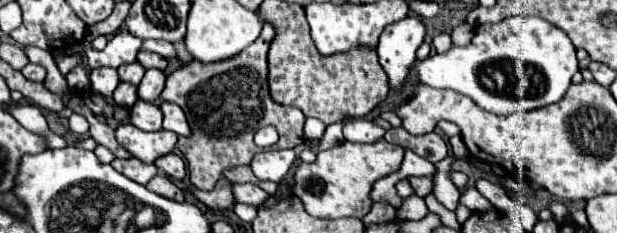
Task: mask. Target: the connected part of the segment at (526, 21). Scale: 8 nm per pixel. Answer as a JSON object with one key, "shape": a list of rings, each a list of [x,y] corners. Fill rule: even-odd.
{"shape":[[[513,16],[497,24],[481,24],[475,28],[471,44],[453,44],[443,54],[415,62],[415,74],[423,84],[455,90],[469,96],[479,108],[499,116],[529,112],[559,102],[571,86],[575,72],[577,56],[569,36],[537,16]]]}

